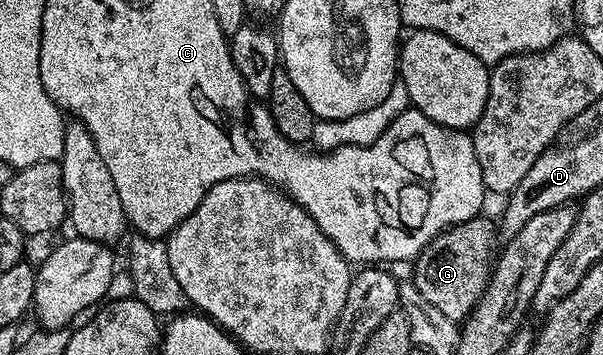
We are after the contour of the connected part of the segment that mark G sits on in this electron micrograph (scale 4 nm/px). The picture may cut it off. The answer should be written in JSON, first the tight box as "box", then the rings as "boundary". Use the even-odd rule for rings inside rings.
{"box":[411,216,498,324],"boundary":[[[477,216],[450,226],[441,234],[436,235],[424,250],[411,263],[412,285],[422,292],[422,296],[446,320],[460,324],[467,318],[470,311],[476,307],[482,292],[488,286],[488,276],[494,265],[494,250],[492,245],[498,242],[498,226],[485,216]]]}

